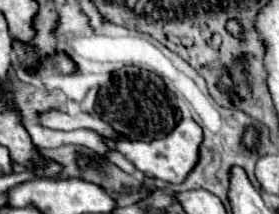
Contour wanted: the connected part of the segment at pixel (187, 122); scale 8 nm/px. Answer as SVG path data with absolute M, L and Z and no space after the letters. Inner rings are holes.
M181 119L181 123L163 139L141 143L141 141L121 141L117 139L117 151L123 153L139 171L151 173L153 177L165 182L182 183L193 167L199 163L199 147L203 141L203 131L193 119Z

